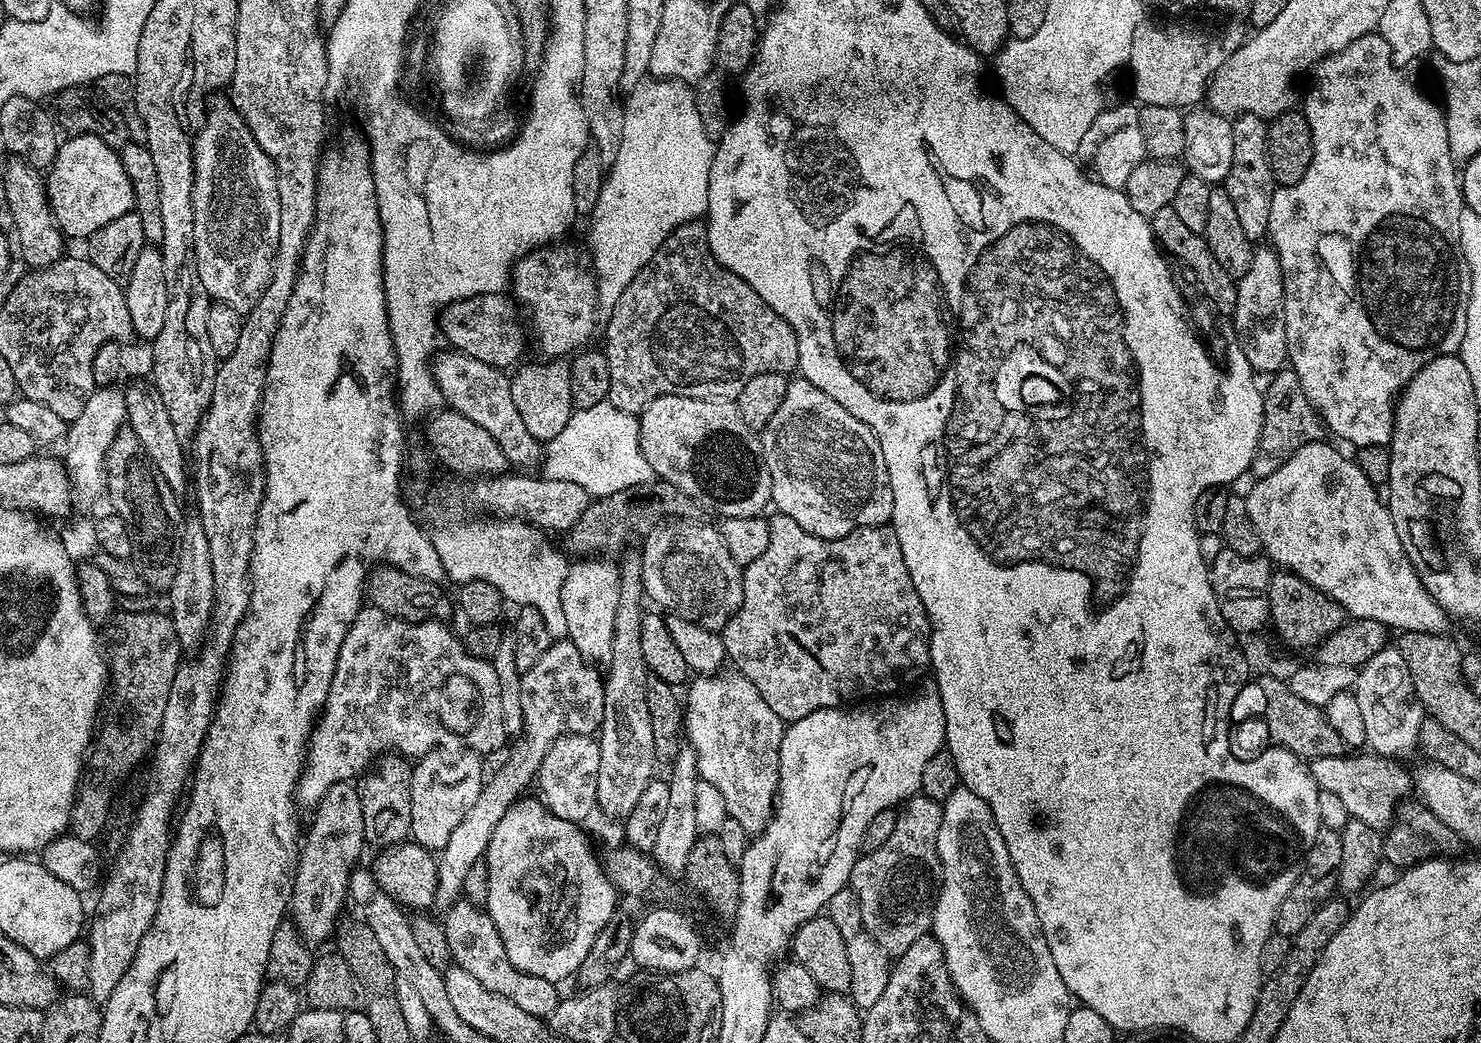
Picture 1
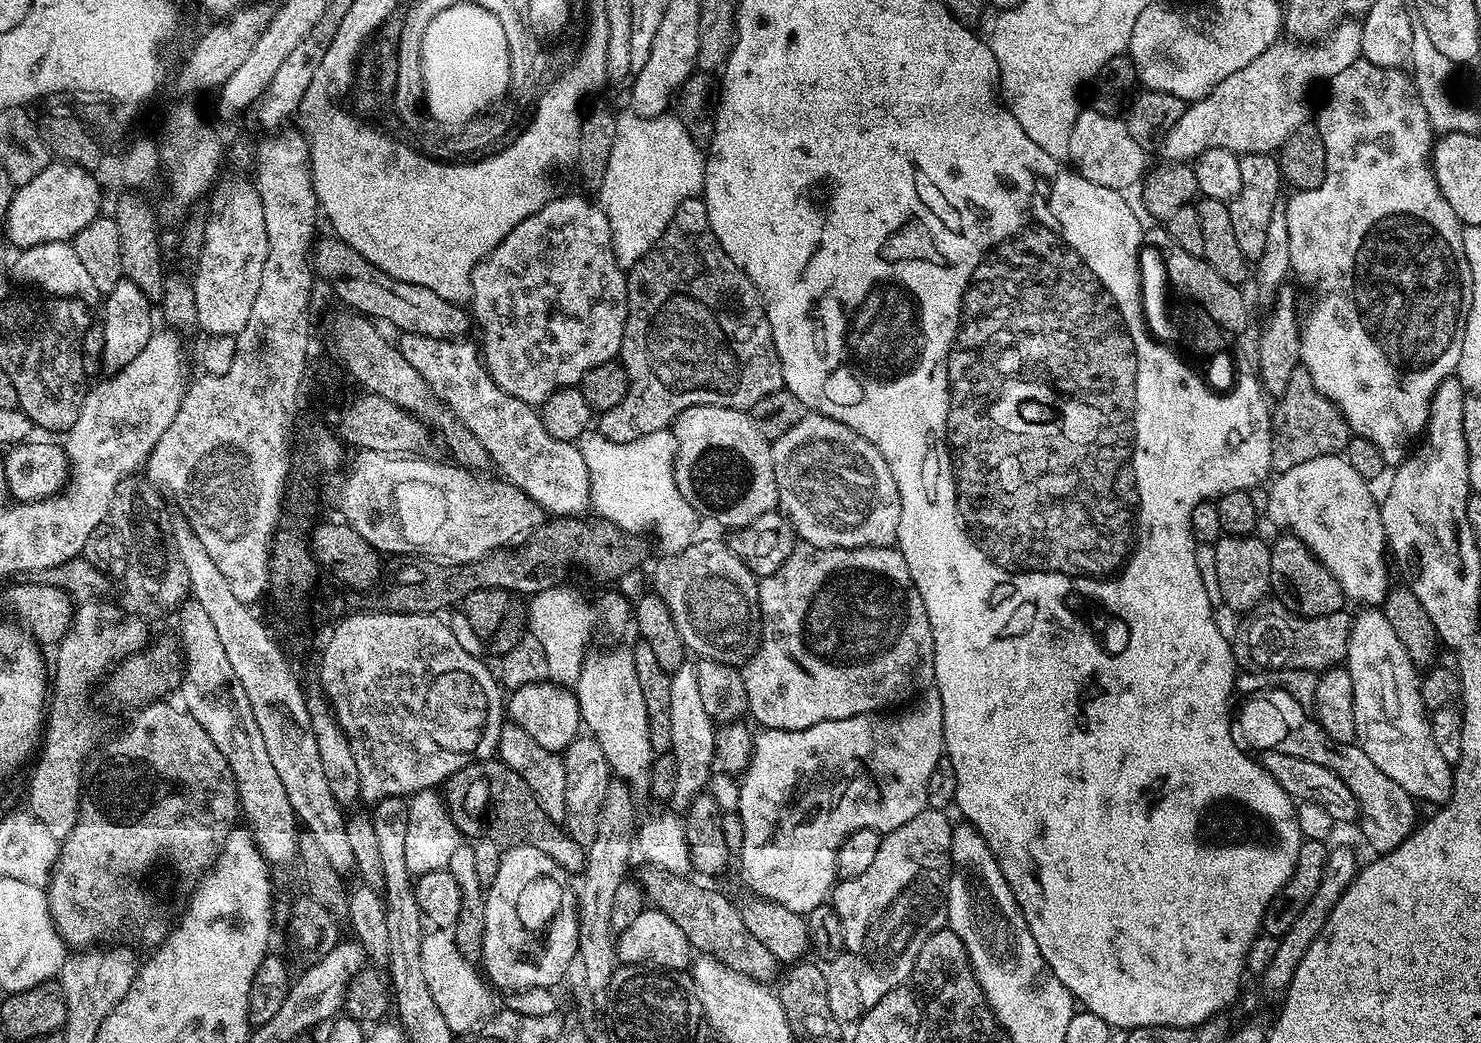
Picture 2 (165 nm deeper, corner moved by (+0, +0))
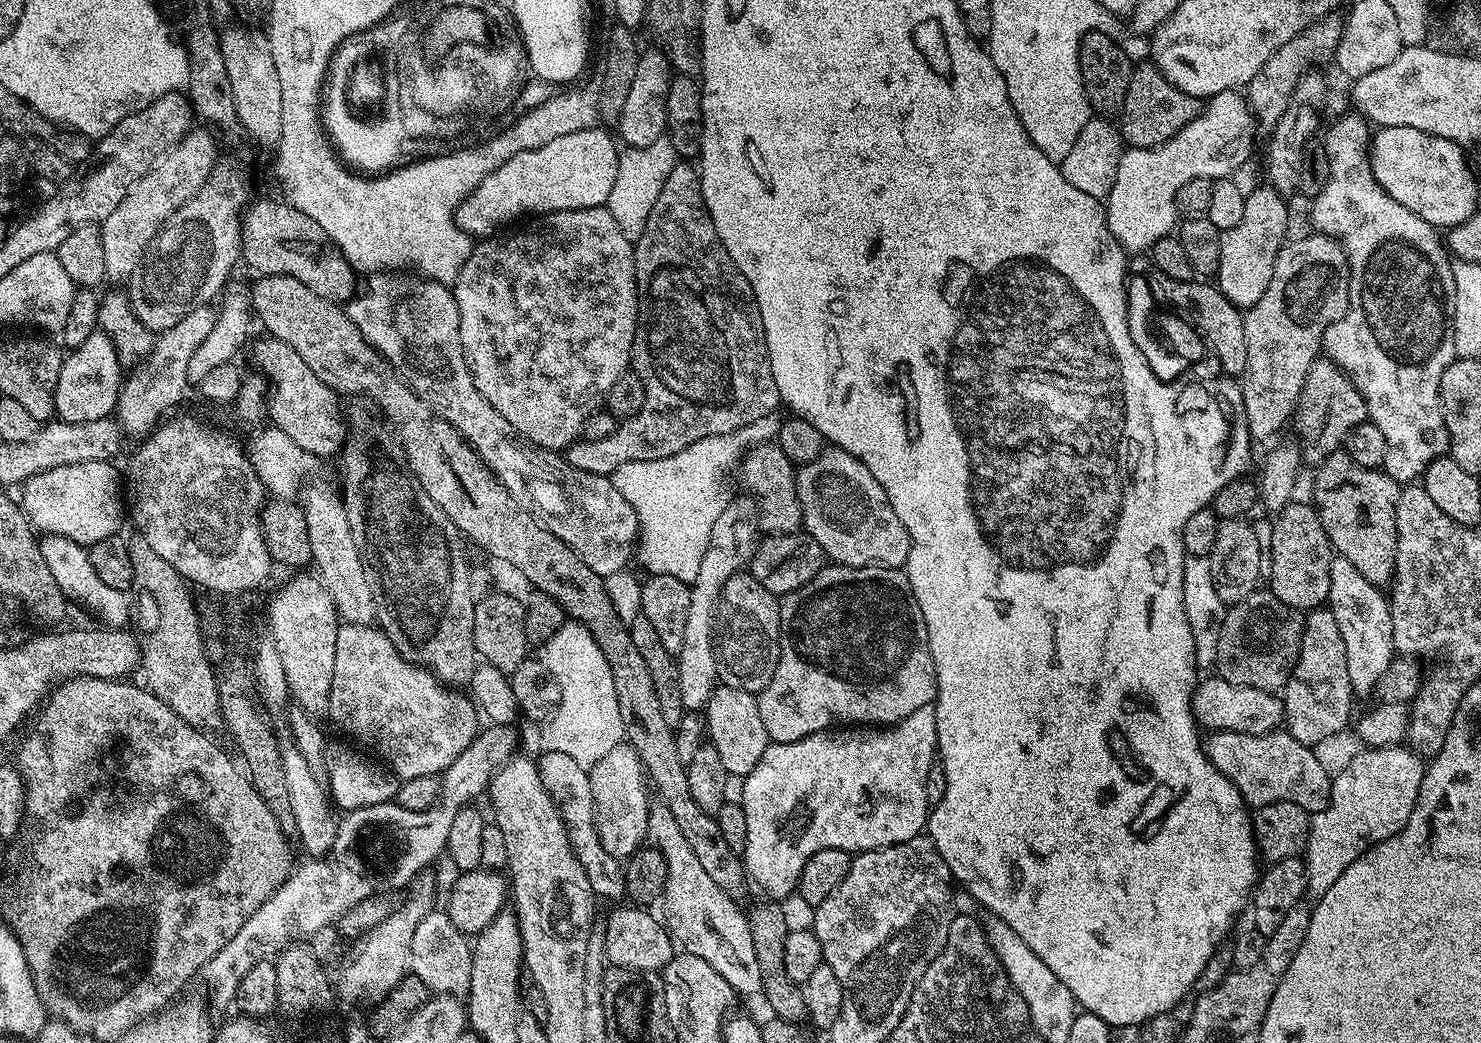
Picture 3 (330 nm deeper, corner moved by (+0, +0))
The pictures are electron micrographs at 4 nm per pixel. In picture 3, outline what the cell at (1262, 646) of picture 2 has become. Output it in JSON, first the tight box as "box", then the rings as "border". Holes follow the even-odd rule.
{"box":[1214,590,1301,694],"border":[[[1257,590],[1250,593],[1245,600],[1231,605],[1224,613],[1222,634],[1218,634],[1218,654],[1214,665],[1215,675],[1222,677],[1234,686],[1250,686],[1258,690],[1266,690],[1270,694],[1283,689],[1288,675],[1296,664],[1296,656],[1300,653],[1301,621],[1291,620],[1289,609],[1283,607],[1280,600],[1271,590]]]}

